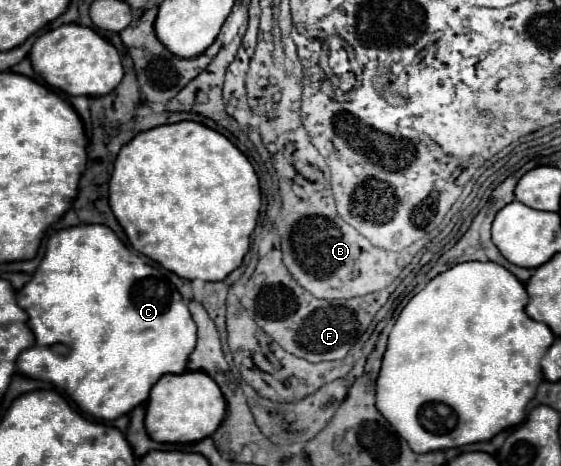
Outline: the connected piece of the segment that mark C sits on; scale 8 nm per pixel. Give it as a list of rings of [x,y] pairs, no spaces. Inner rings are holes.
[[[72,226],[72,228],[64,228],[60,232],[56,232],[54,236],[50,236],[48,246],[46,246],[46,256],[42,258],[38,270],[34,272],[32,280],[18,292],[18,306],[28,314],[28,326],[32,328],[34,336],[36,336],[36,344],[28,350],[24,350],[18,356],[18,370],[28,376],[28,378],[36,378],[36,380],[44,380],[44,382],[52,382],[54,386],[58,386],[60,390],[64,390],[70,400],[74,404],[80,406],[80,410],[92,418],[98,420],[116,420],[124,414],[128,414],[132,408],[144,404],[150,396],[150,388],[164,376],[164,374],[184,374],[186,372],[186,364],[190,354],[196,348],[196,324],[188,312],[186,302],[182,300],[180,292],[176,290],[176,286],[164,278],[160,274],[160,270],[156,270],[154,266],[150,266],[146,262],[144,256],[136,254],[134,250],[130,250],[108,226]],[[52,344],[64,344],[68,346],[68,354],[58,354],[54,352],[50,346]]]

